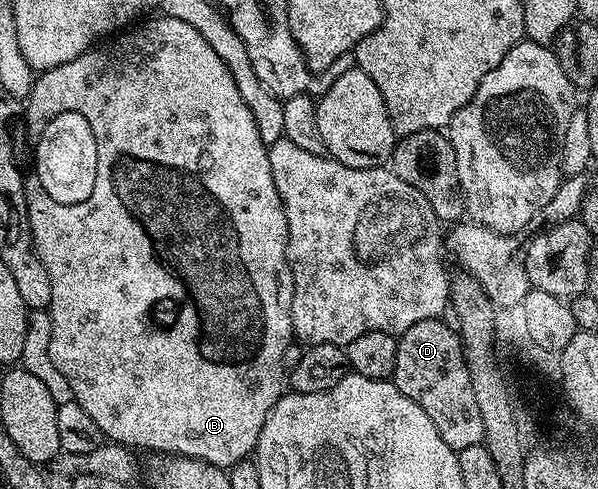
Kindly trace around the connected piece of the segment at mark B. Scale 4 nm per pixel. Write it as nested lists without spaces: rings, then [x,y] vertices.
[[[146,17],[132,28],[122,29],[116,36],[75,56],[75,60],[42,70],[34,77],[23,110],[23,122],[29,125],[30,135],[41,134],[50,120],[60,114],[83,116],[83,120],[91,124],[91,133],[95,135],[99,164],[95,172],[95,188],[91,188],[91,192],[75,204],[59,204],[59,200],[51,200],[43,184],[39,184],[36,172],[30,173],[25,179],[27,212],[33,247],[39,260],[43,260],[43,268],[47,268],[47,277],[51,279],[51,304],[48,308],[51,316],[51,361],[59,372],[63,372],[63,380],[71,384],[73,401],[82,406],[95,424],[99,424],[110,443],[130,448],[139,446],[149,450],[145,452],[158,454],[182,454],[185,458],[198,458],[207,464],[228,468],[246,461],[256,451],[259,432],[263,432],[263,424],[273,405],[281,399],[287,382],[285,353],[295,342],[291,324],[293,268],[289,264],[287,216],[275,188],[275,176],[271,176],[269,147],[263,136],[259,136],[255,116],[251,116],[251,108],[243,104],[243,96],[239,96],[239,88],[235,88],[235,80],[227,64],[219,60],[219,52],[215,52],[215,48],[211,48],[211,44],[207,44],[207,40],[203,40],[191,24],[183,24],[183,20],[174,18],[156,17]]]

